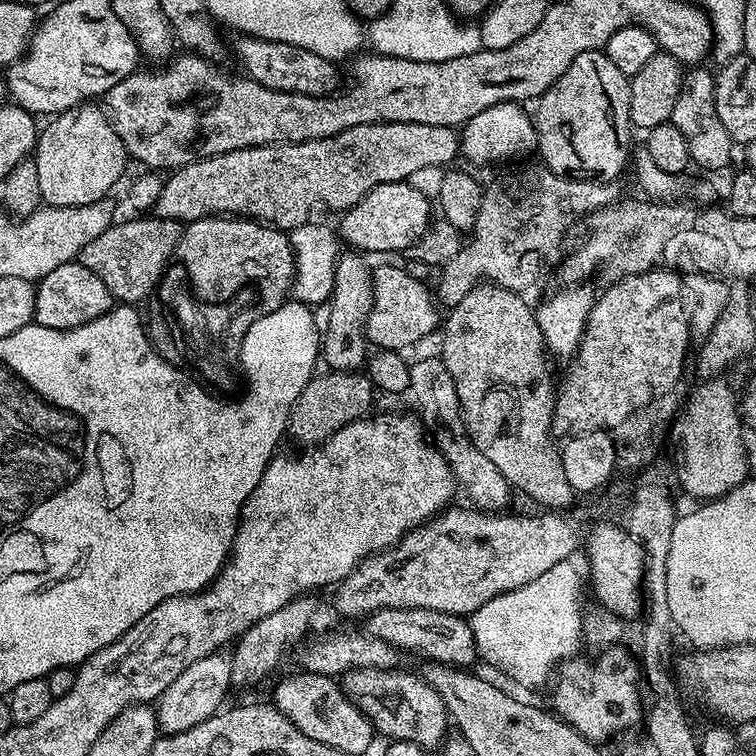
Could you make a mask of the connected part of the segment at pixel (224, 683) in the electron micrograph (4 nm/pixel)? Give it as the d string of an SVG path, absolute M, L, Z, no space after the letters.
M213 654L206 658L198 658L198 662L186 666L170 686L155 701L154 711L159 731L164 734L185 732L202 722L206 718L215 716L225 707L224 699L228 696L228 690L233 687L231 682L231 662L227 655Z

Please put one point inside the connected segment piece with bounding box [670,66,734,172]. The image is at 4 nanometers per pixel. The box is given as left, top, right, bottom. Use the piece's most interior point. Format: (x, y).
(696, 114)

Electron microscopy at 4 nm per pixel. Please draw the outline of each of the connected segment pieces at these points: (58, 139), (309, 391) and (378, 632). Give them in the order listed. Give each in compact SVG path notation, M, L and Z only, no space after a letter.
M85 102L45 123L34 149L38 183L45 205L78 207L103 201L124 172L124 143L99 103Z
M331 370L325 371L324 374L325 376L313 375L312 381L304 387L300 400L292 410L292 417L288 420L287 435L304 444L300 446L319 446L350 422L365 419L373 411L372 403L376 400L376 392L372 389L373 381L367 375L359 371Z
M383 608L367 617L367 635L374 636L390 647L404 652L417 652L426 660L448 666L470 666L478 655L469 621L463 616L425 608Z

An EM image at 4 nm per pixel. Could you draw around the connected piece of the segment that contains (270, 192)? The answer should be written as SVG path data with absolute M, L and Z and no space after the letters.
M390 122L389 124L363 124L362 126L354 126L350 130L342 130L338 134L334 134L330 138L322 138L321 140L307 140L301 144L267 144L261 148L243 148L242 150L230 150L226 154L218 154L217 156L208 156L205 160L195 160L189 164L184 164L180 168L175 169L171 173L170 178L167 177L161 186L161 196L157 198L154 212L159 219L162 220L179 220L181 222L191 222L193 220L201 220L207 216L215 216L217 214L231 214L249 220L258 220L266 224L271 224L273 228L281 230L291 230L309 223L313 219L312 216L319 208L340 208L339 210L347 210L356 205L366 194L370 194L370 190L374 190L383 184L390 182L398 182L399 180L407 181L410 174L424 169L426 166L438 166L444 168L451 162L455 156L461 155L461 133L455 128L447 128L446 126L426 126L418 122Z

